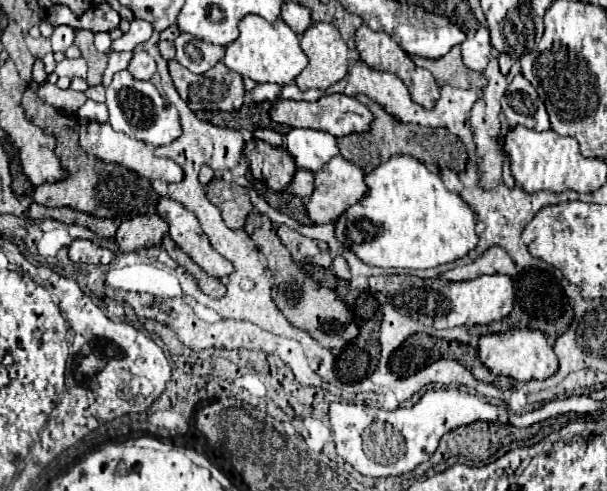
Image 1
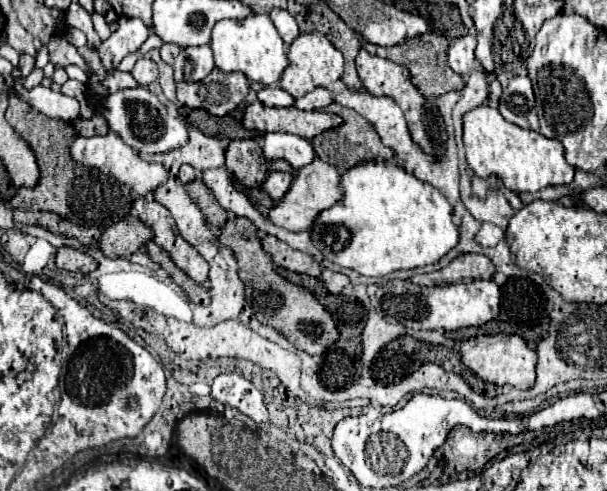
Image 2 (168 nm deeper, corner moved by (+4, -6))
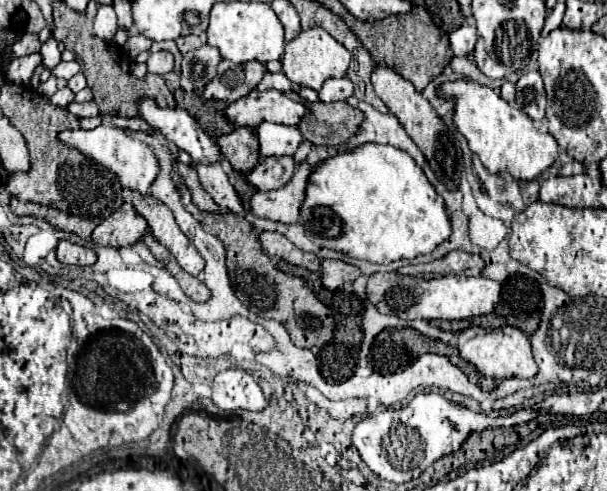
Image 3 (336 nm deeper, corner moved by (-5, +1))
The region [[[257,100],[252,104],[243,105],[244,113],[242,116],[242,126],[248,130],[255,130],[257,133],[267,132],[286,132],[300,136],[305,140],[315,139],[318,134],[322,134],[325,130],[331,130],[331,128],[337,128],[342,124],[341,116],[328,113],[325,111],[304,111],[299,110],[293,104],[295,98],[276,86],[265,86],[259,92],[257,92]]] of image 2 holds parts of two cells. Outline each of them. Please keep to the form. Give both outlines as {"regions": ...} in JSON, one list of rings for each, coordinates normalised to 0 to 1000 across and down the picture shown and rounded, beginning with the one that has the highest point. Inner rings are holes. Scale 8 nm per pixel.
{"regions":[[[[456,173],[437,175],[423,189],[423,204],[428,204],[438,216],[474,220],[486,210],[486,200]]],[[[420,204],[399,216],[399,257],[423,271],[471,269],[502,285],[519,283],[535,265],[563,253],[562,236],[535,226],[501,226],[484,214],[474,220],[445,218]]]]}

